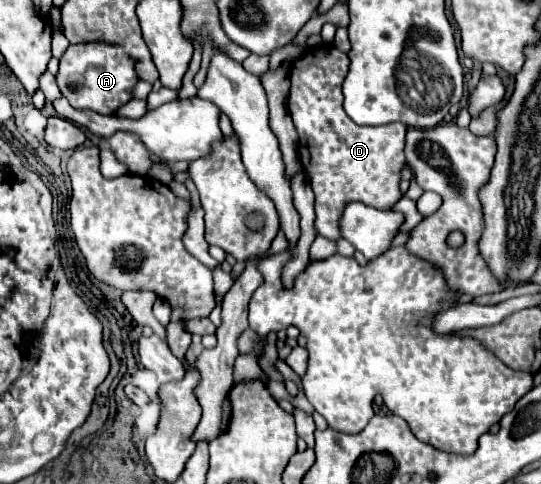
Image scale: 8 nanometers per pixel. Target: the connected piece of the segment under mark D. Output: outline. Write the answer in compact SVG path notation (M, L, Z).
M320 45L308 49L290 69L290 97L288 111L300 135L298 153L302 167L310 179L316 195L316 231L337 241L337 253L345 257L356 251L346 240L340 239L338 219L348 201L362 201L376 209L390 209L400 197L400 169L404 159L404 123L388 123L378 127L360 127L344 113L342 81L348 73L350 59L334 45Z

